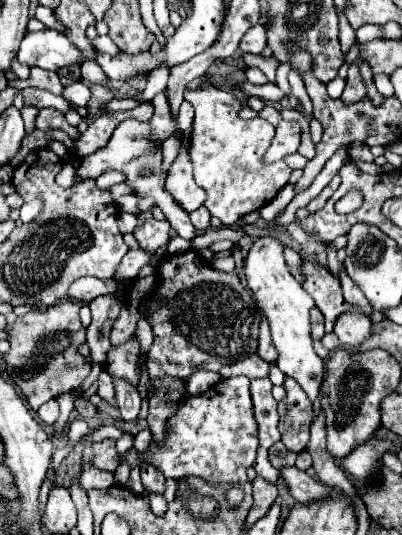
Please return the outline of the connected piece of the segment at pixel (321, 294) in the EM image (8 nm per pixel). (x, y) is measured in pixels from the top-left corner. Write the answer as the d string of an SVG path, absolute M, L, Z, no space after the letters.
M303 260L301 272L305 276L305 282L303 282L305 292L315 300L317 308L325 316L325 332L333 332L335 318L339 318L339 314L357 312L353 306L349 306L343 300L339 278L333 276L323 264L315 260Z

